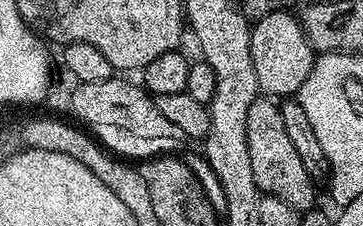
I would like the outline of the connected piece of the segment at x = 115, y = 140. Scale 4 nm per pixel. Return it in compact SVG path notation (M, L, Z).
M129 78L79 83L72 94L70 111L75 115L73 118L88 129L105 150L127 160L147 160L163 153L178 153L182 146L187 146L184 129L168 121L160 113L155 100L137 82L129 83L126 79Z

